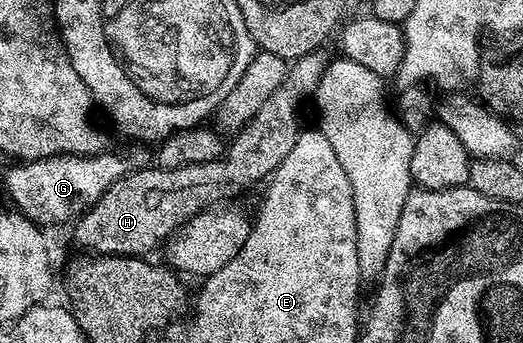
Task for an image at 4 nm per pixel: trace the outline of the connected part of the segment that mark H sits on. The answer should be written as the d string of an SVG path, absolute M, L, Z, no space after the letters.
M315 49L307 56L296 59L289 66L289 75L283 80L279 88L275 88L273 95L268 98L267 104L259 108L255 118L252 118L241 131L232 139L233 142L224 147L221 157L204 162L203 164L191 164L183 168L174 170L163 170L152 168L153 170L137 170L120 178L94 206L89 207L84 214L76 219L77 242L82 246L82 251L93 254L123 254L126 256L145 256L148 250L153 250L162 245L170 236L177 233L190 218L196 214L210 208L220 207L228 198L237 198L248 186L253 186L256 182L264 183L287 160L287 152L295 148L297 135L301 133L302 123L297 123L297 113L301 110L301 105L305 102L305 97L316 95L319 80L323 80L325 67L329 65L330 55L321 54L320 49Z

